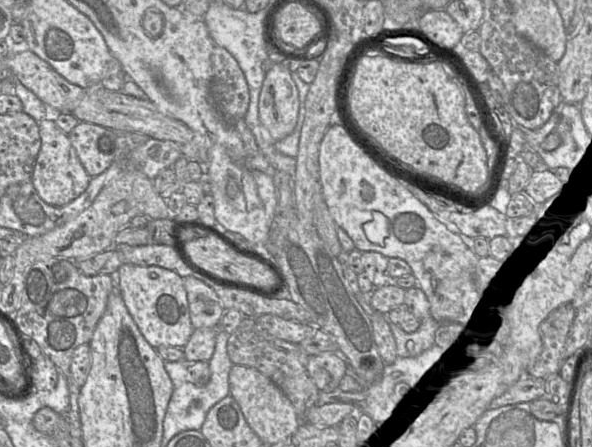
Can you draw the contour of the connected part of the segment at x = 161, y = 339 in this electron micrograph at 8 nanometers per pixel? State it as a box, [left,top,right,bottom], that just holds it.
[116,264,194,348]

